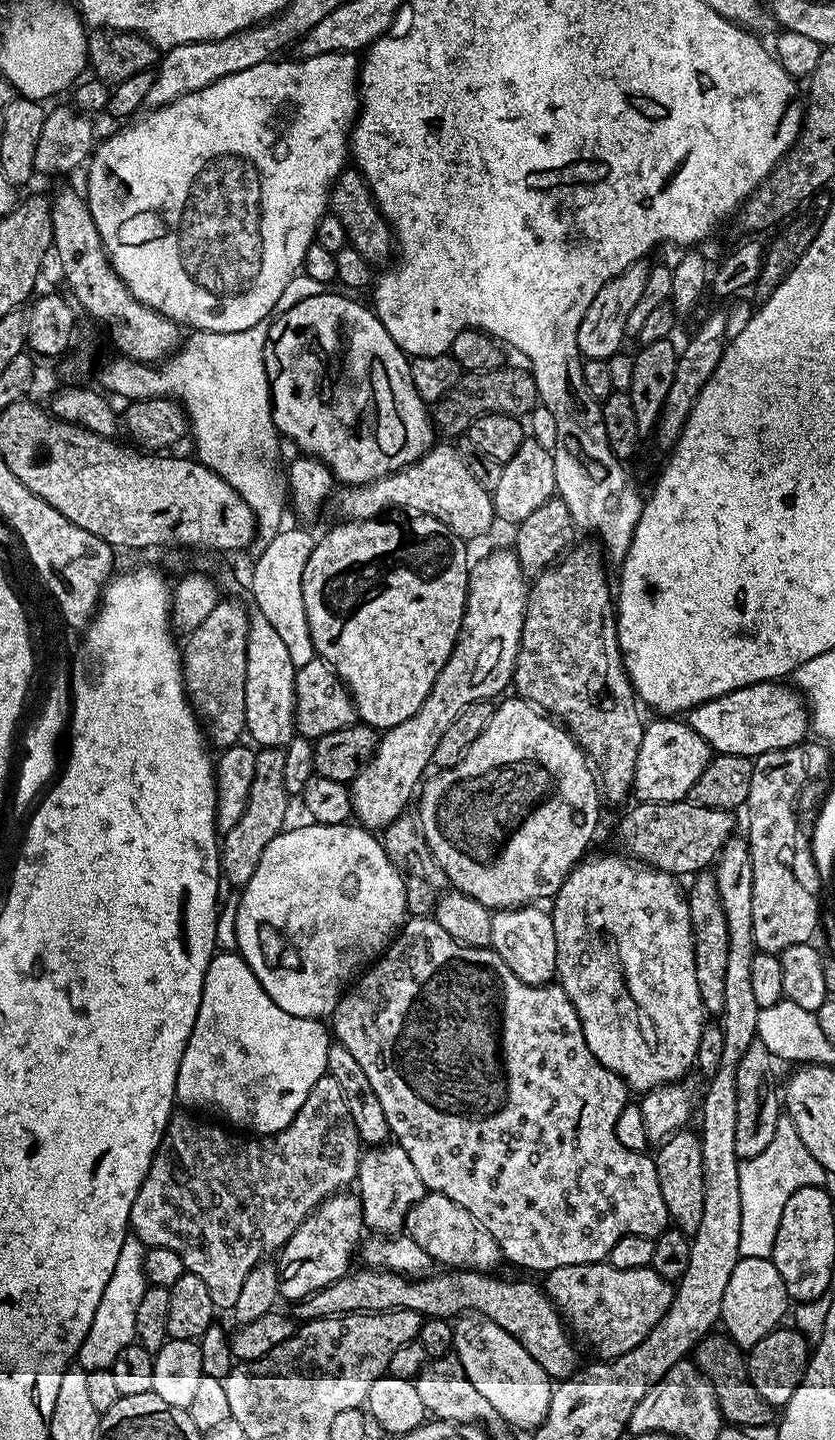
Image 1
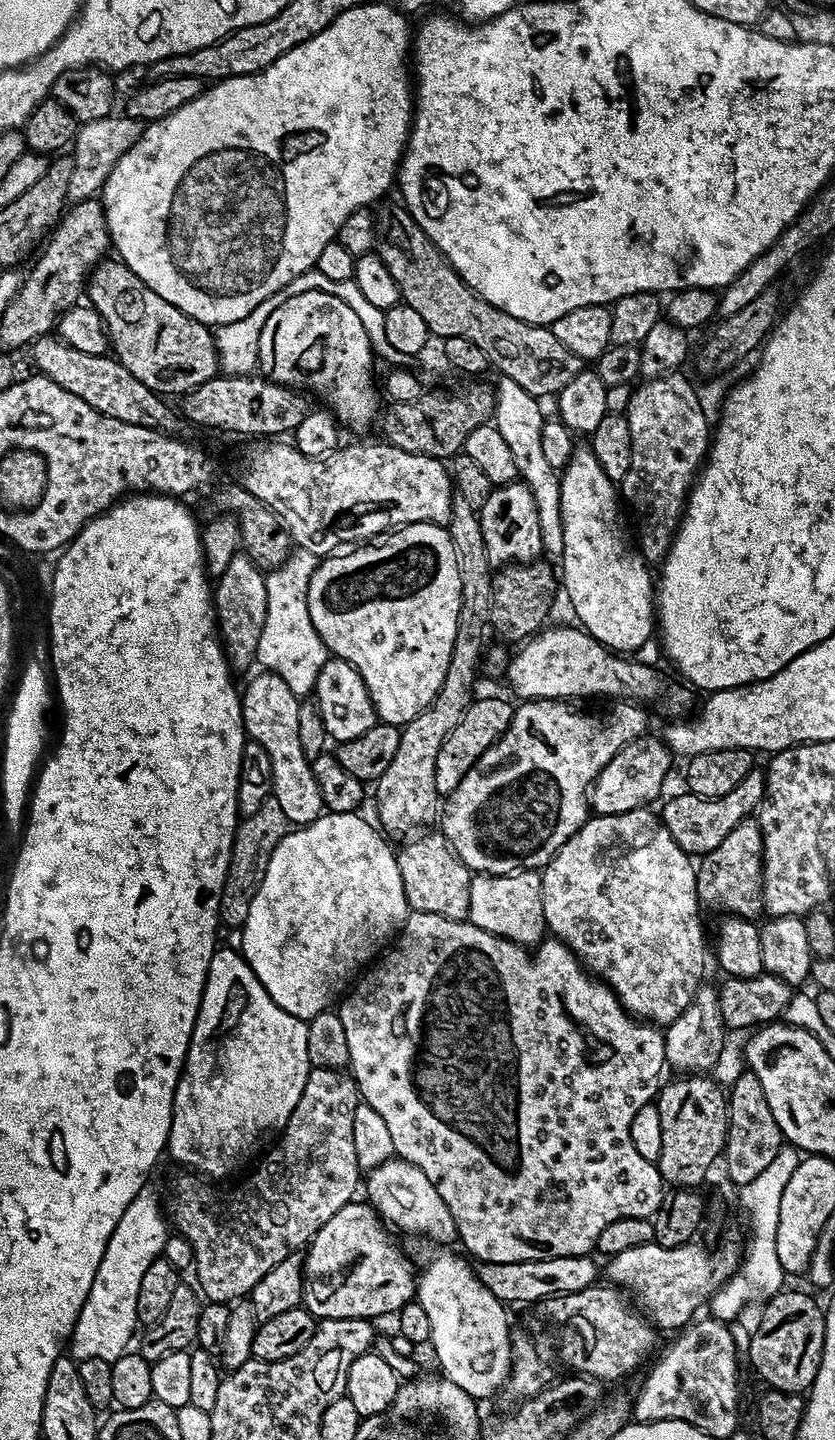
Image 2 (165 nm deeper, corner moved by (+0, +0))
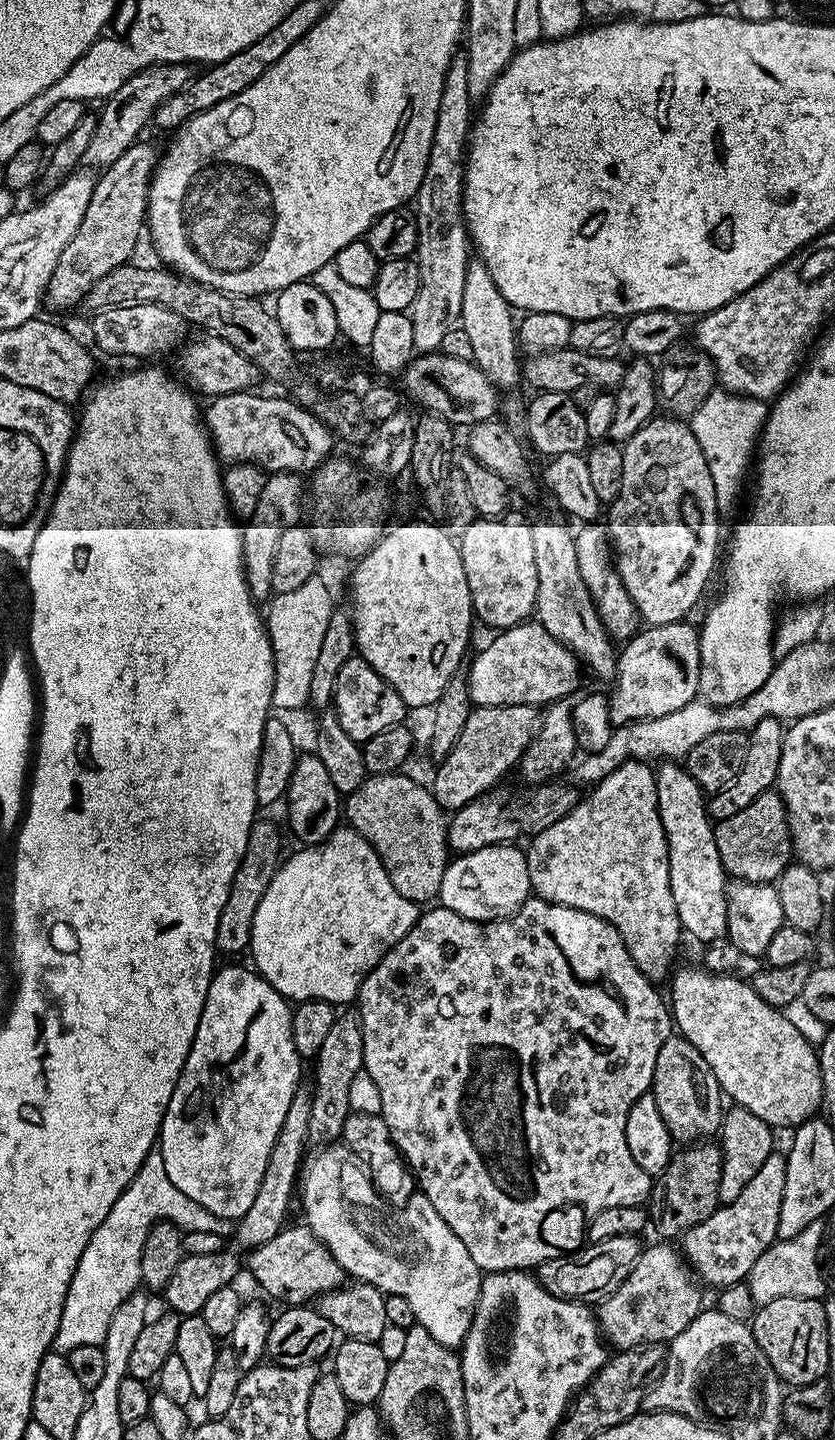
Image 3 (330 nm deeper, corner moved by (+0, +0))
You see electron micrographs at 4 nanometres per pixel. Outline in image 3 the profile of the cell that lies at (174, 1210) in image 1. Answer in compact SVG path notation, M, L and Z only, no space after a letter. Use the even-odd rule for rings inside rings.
M344 1010L339 1013L330 1026L328 1037L322 1041L322 1050L314 1058L316 1064L316 1084L311 1085L312 1105L310 1106L309 1137L316 1136L320 1142L336 1142L344 1135L344 1123L350 1115L350 1082L364 1066L364 1047L360 1018L355 1011Z

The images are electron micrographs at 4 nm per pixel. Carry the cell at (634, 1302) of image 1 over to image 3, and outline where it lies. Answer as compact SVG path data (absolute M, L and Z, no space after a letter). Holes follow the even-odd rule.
M774 1150L734 1202L716 1208L706 1222L698 1222L698 1226L684 1233L682 1255L705 1285L713 1284L716 1290L723 1290L747 1281L754 1262L778 1239L782 1190L786 1190L786 1156L783 1151Z

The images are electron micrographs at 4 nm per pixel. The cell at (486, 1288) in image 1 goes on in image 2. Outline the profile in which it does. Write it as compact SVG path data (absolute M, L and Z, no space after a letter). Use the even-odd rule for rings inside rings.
M600 1287L541 1300L538 1311L556 1327L556 1348L560 1351L561 1362L572 1368L568 1370L607 1382L630 1375L651 1354L658 1332L621 1289Z

